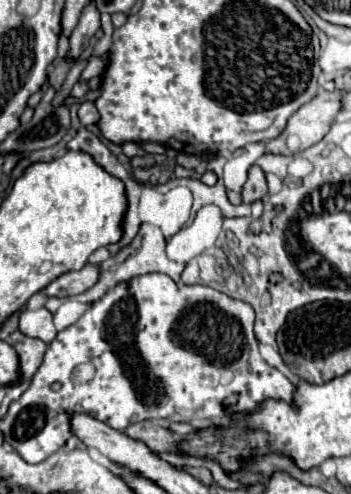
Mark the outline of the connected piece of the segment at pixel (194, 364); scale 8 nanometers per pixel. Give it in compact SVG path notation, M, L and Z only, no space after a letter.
M145 274L145 276L137 276L129 282L121 282L117 284L115 288L111 288L105 298L97 300L91 304L91 308L75 322L71 324L69 328L61 330L57 334L57 338L47 346L47 352L45 352L45 358L43 358L43 364L39 366L39 370L35 372L29 388L21 394L19 400L15 400L11 406L9 406L9 412L1 418L1 434L5 438L5 442L29 464L39 464L41 460L49 458L53 452L57 452L65 442L67 438L71 436L71 414L75 412L83 412L83 414L89 414L105 424L109 424L111 428L115 430L125 430L129 424L133 422L141 422L141 420L147 420L147 418L163 418L167 422L191 422L191 420L211 420L211 422L221 422L225 416L223 416L223 406L221 402L231 396L231 394L239 394L239 400L235 406L231 406L229 410L231 412L241 412L241 414L249 414L249 412L255 412L259 402L267 400L267 398L273 398L273 400L285 400L285 402L291 402L293 398L293 382L281 374L279 370L271 368L261 356L259 356L259 348L257 348L257 338L255 338L255 332L253 332L253 320L255 320L255 312L249 304L241 302L241 300L235 300L215 288L209 288L209 286L179 286L175 284L169 276L165 274Z

